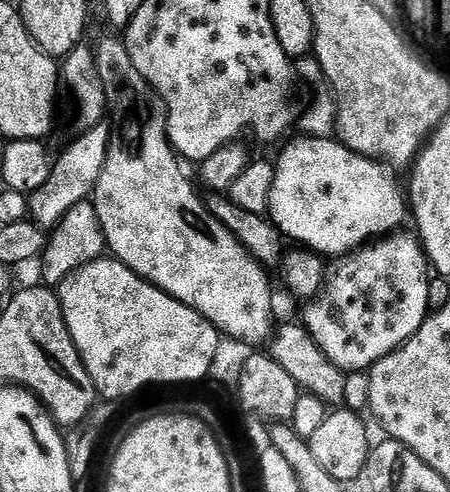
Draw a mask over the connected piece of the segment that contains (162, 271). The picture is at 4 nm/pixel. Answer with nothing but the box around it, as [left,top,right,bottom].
[91,40,275,347]

